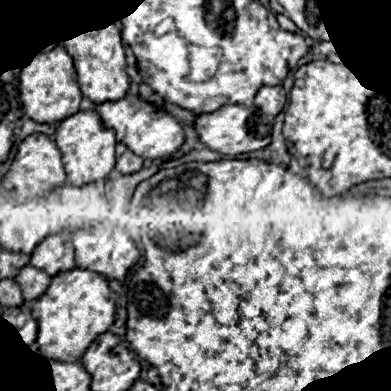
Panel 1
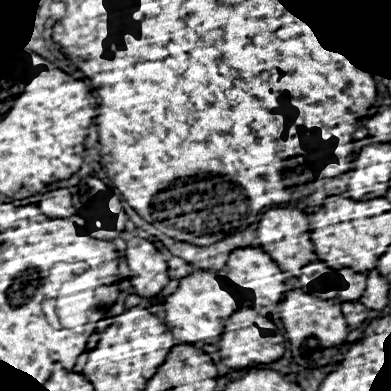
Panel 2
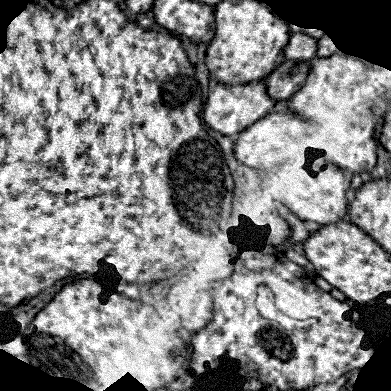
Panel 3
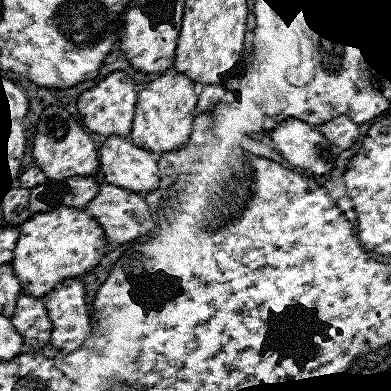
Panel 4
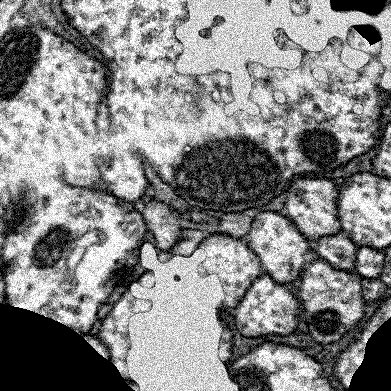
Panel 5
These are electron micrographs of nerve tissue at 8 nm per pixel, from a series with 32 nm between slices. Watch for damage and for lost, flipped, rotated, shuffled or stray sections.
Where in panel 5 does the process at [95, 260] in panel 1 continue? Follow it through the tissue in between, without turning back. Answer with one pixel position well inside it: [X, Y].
[311, 204]

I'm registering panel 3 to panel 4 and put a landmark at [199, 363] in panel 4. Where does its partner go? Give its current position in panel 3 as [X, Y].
[60, 78]

